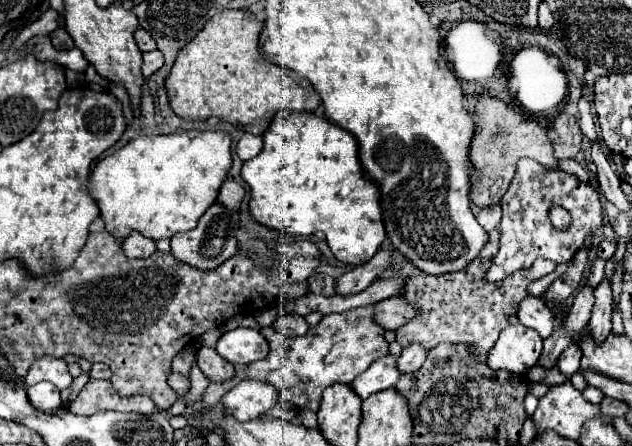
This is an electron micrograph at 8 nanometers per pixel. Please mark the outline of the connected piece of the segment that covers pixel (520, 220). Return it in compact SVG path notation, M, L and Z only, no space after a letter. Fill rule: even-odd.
M521 158L517 162L515 178L511 180L509 190L501 198L501 210L501 246L485 274L487 282L499 282L517 270L531 268L535 258L549 258L557 264L569 262L573 254L583 246L585 236L589 232L595 232L603 224L601 192L595 186L583 184L569 172L551 168L547 170L545 166L529 158ZM553 204L563 206L573 216L571 228L563 234L559 234L547 218L547 212Z

